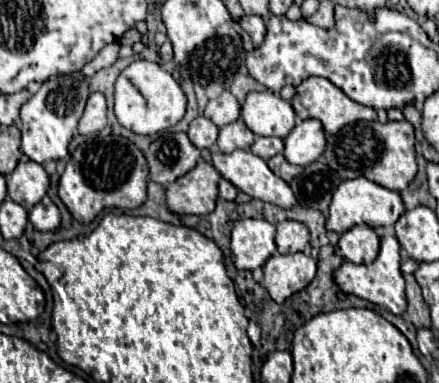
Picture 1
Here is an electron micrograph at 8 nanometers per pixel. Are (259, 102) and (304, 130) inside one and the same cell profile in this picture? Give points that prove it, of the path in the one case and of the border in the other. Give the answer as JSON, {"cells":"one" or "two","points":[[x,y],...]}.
{"cells":"two","points":[[283,139],[291,132],[291,129],[295,127],[297,119]]}

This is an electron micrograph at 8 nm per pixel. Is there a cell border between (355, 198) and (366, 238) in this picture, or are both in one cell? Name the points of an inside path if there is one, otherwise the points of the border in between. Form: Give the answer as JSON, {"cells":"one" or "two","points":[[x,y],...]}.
{"cells":"two","points":[[340,236],[345,231],[349,231],[355,225],[360,224],[367,224],[378,230]]}

